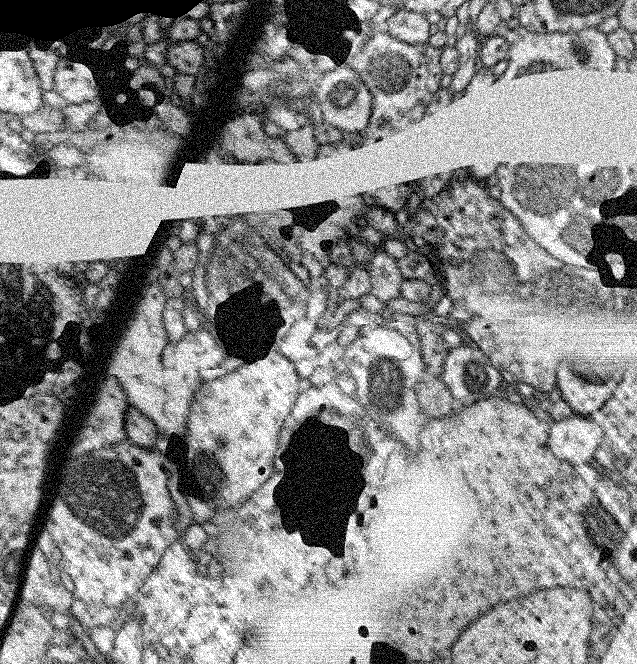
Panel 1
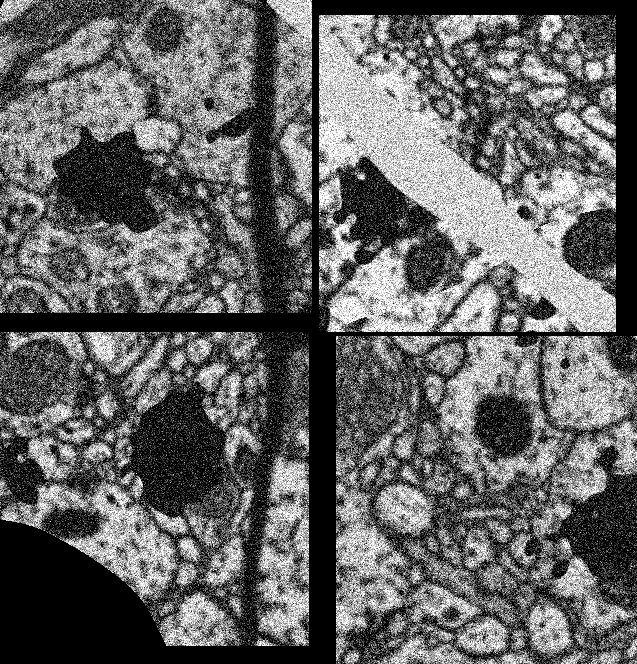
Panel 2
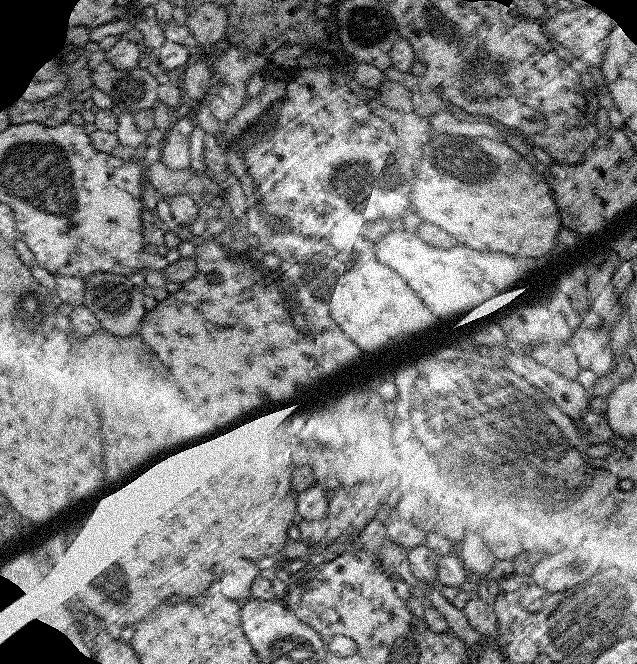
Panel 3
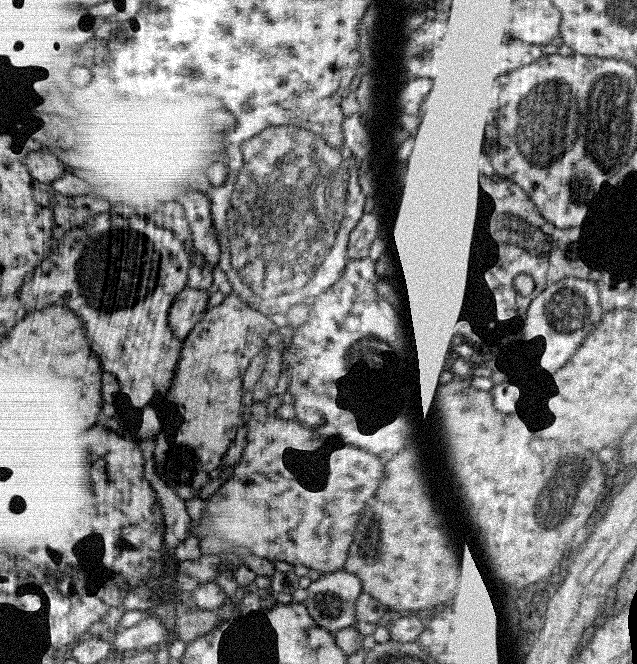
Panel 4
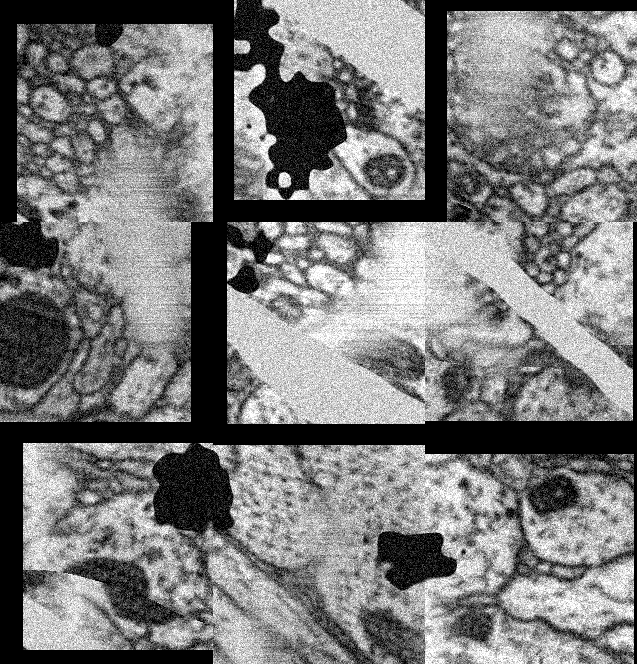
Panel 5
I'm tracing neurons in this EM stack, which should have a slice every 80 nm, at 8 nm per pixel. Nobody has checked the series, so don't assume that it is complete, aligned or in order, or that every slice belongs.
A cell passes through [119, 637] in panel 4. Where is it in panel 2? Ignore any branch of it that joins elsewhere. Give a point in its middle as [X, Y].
[532, 68]

